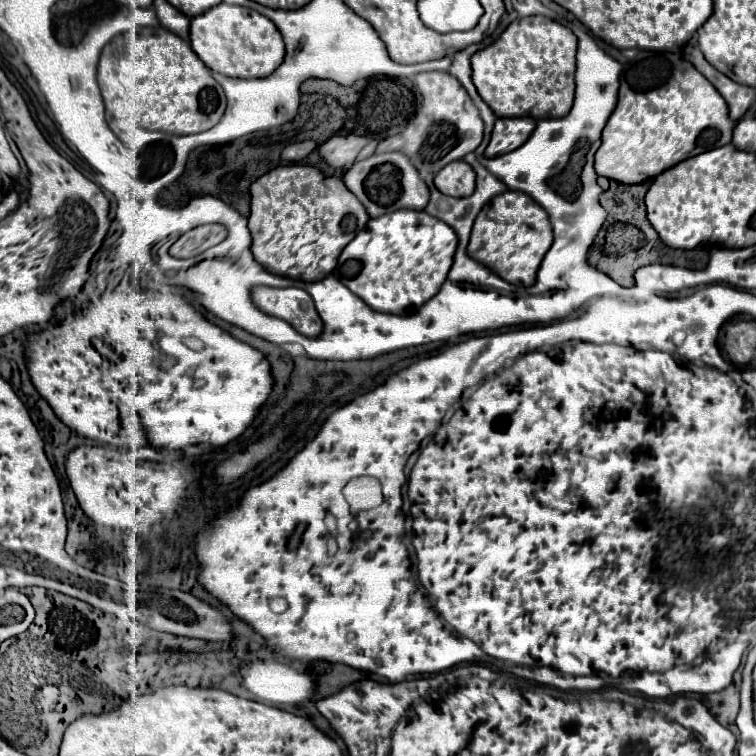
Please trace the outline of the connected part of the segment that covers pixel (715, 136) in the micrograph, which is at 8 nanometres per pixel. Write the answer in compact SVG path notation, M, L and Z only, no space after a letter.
M655 52L625 68L621 76L619 102L603 128L603 144L595 154L595 172L623 184L639 184L695 154L729 144L731 132L733 124L727 116L727 104L713 88L713 84L683 56Z

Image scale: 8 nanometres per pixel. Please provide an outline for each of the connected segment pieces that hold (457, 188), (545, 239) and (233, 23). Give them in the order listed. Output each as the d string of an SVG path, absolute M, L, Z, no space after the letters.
M459 160L453 164L447 164L447 168L439 170L439 174L435 176L435 188L443 194L449 196L469 196L475 190L475 172L473 168Z
M505 190L491 198L475 218L469 242L469 256L503 280L517 286L531 286L535 282L539 264L553 242L553 230L547 212L527 194Z
M217 4L207 12L191 20L191 46L195 54L213 72L235 76L235 78L259 78L269 76L285 56L285 44L277 26L263 14L231 4Z

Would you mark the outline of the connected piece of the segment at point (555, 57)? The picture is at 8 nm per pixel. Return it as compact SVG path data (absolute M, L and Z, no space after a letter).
M545 16L517 18L493 44L473 54L473 84L495 116L563 118L573 106L575 52L577 36L569 28Z

